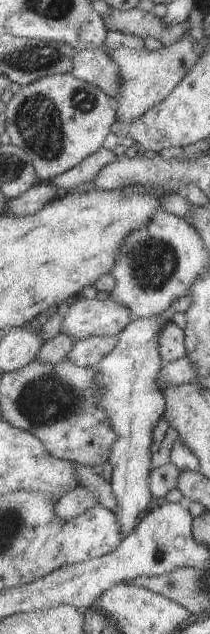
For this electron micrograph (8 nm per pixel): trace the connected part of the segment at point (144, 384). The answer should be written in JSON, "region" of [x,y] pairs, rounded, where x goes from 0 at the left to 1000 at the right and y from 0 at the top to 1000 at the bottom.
{"region":[[[767,497],[643,502],[562,527],[552,547],[452,580],[467,607],[486,612],[467,639],[514,653],[557,688],[514,727],[538,733],[524,760],[562,792],[567,804],[548,811],[586,845],[633,839],[652,814],[710,804],[719,795],[705,765],[719,685],[790,642],[771,615],[748,609],[776,576],[752,554],[757,525],[776,516]]]}

